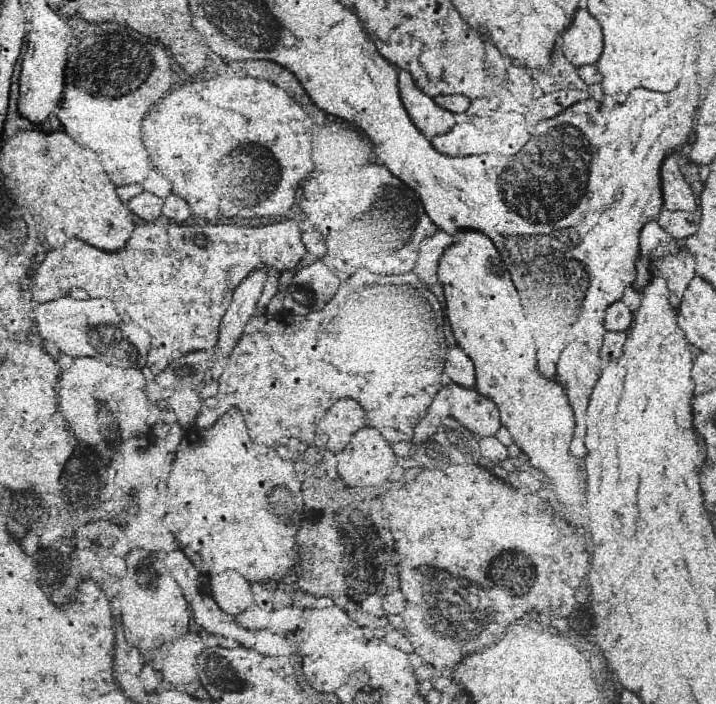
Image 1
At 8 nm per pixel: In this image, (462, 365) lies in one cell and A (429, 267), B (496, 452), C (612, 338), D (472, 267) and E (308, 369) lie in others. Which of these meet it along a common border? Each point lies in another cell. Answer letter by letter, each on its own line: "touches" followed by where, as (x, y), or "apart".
A: apart
B: apart
C: apart
D: touches (470, 360)
E: touches (445, 361)

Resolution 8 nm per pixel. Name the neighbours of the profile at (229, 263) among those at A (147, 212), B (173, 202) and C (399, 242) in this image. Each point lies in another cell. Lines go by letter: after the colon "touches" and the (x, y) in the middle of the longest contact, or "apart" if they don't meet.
A: touches (153, 222)
B: touches (174, 221)
C: touches (306, 218)

